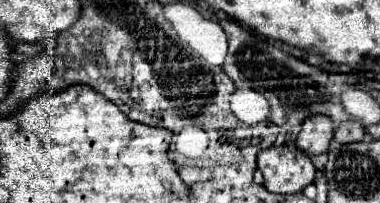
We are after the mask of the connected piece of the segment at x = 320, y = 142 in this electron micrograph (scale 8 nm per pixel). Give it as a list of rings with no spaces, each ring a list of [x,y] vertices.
[[[315,114],[309,116],[303,124],[301,124],[301,132],[297,134],[295,146],[301,148],[307,154],[321,154],[329,150],[329,142],[333,138],[335,132],[335,124],[331,118],[323,116],[323,114]]]

